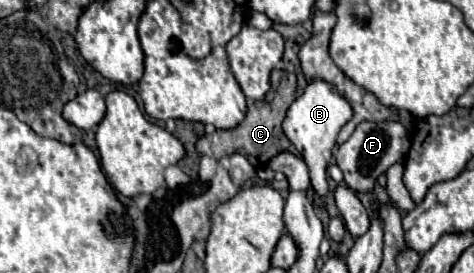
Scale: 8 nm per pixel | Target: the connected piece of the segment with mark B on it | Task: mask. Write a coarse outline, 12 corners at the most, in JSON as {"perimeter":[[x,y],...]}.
{"perimeter":[[324,79],[308,81],[284,133],[302,153],[318,205],[350,101]]}

